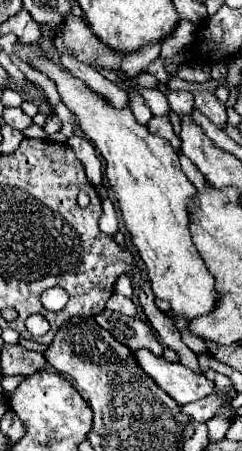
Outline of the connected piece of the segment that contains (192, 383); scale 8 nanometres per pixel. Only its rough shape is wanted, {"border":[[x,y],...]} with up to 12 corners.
{"border":[[135,351],[143,371],[179,405],[215,393],[215,383],[181,363]]}

